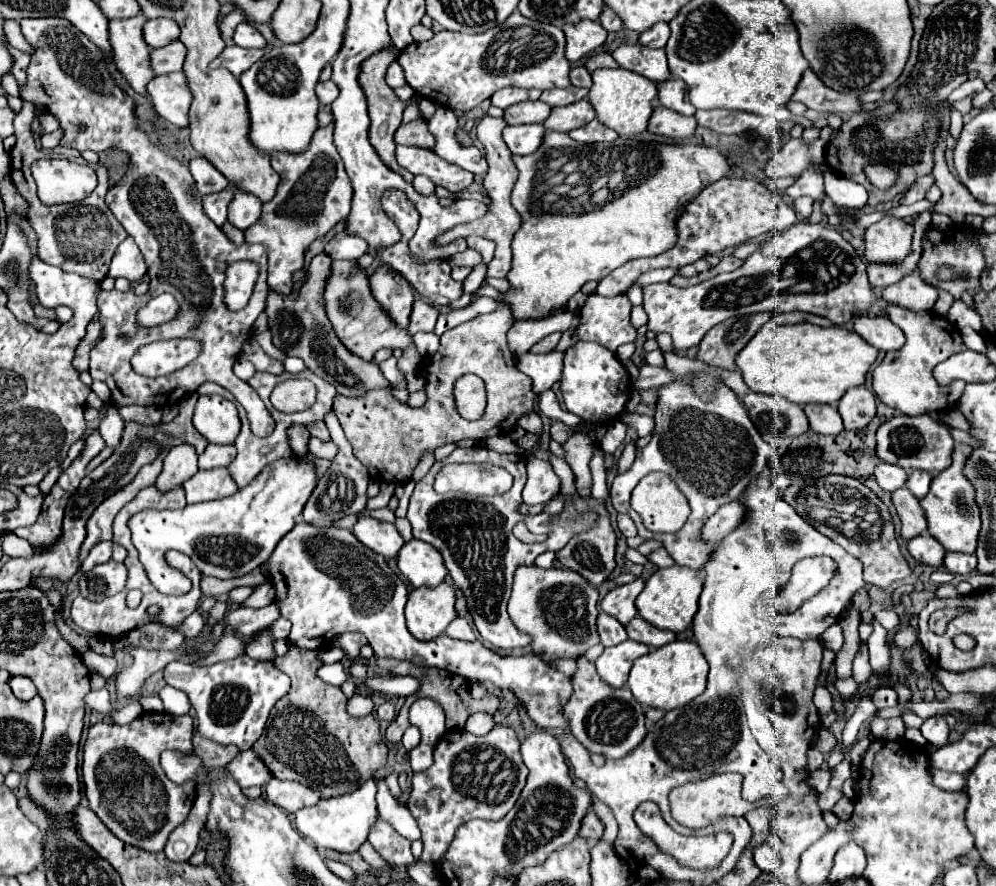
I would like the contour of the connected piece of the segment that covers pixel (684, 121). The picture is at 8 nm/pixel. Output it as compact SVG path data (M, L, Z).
M662 105L654 107L650 115L650 123L648 123L650 133L658 133L664 137L672 137L672 139L686 139L694 133L694 129L696 129L694 117L680 115Z

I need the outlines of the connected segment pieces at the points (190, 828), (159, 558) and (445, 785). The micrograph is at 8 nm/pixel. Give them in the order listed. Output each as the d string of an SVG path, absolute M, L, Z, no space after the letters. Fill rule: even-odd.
M208 789L198 791L196 799L194 799L194 807L186 819L186 823L182 823L180 827L176 827L166 843L166 857L170 861L188 861L190 855L196 849L198 843L198 833L204 827L204 819L206 819L206 811L208 811L208 801L210 801L210 793Z
M296 455L290 459L278 459L266 465L248 487L238 489L230 497L194 503L174 511L148 509L132 515L128 519L132 543L158 591L164 591L160 575L164 573L164 553L170 549L188 555L204 575L218 579L242 577L260 567L270 557L278 541L296 525L302 515L302 507L316 485L318 473L312 461Z
M496 725L490 733L482 737L472 735L464 729L446 731L444 737L434 747L432 767L412 775L412 793L410 793L408 809L418 821L418 827L422 831L424 851L420 859L426 863L436 863L442 857L442 853L448 849L450 841L454 839L456 829L470 819L490 819L490 821L502 819L514 807L518 793L526 783L526 775L528 775L528 769L520 759L520 741L510 727Z

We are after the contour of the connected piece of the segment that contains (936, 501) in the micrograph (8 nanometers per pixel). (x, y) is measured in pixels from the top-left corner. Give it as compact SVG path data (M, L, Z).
M954 445L952 453L952 465L944 469L942 473L936 473L932 479L932 487L928 495L920 501L926 519L928 519L928 531L934 539L938 539L946 551L962 551L962 553L974 553L978 545L978 533L980 533L980 507L976 503L976 491L970 479L964 475L964 465L970 459L970 447L968 445Z

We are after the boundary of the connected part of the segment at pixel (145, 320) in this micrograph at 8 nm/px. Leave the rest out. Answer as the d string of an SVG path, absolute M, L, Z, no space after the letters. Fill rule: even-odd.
M160 295L160 297L150 299L146 303L146 307L136 313L136 323L138 323L138 327L152 329L162 323L174 321L178 317L178 313L180 313L180 307L178 307L176 299L172 295Z

